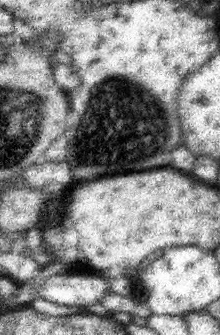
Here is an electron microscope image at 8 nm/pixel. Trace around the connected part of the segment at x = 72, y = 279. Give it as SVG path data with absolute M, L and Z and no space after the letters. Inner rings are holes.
M56 274L46 279L38 289L36 297L57 303L57 305L78 305L82 309L101 303L101 297L112 293L105 280L98 275Z

